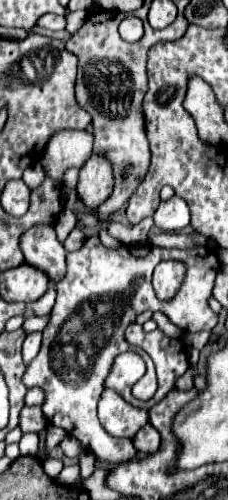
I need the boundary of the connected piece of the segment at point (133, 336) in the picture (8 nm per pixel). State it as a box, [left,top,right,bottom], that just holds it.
[124,323,188,409]

